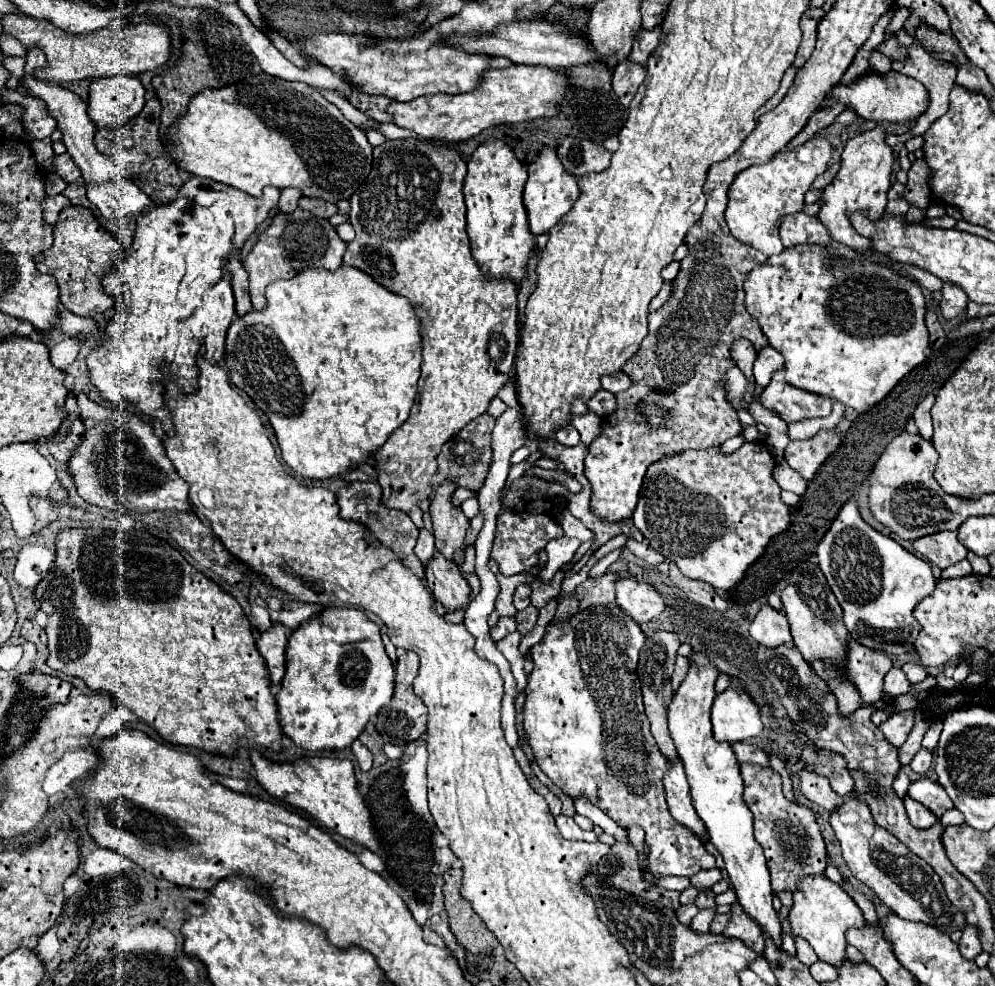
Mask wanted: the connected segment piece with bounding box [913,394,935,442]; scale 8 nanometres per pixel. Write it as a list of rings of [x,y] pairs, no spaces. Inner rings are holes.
[[[931,394],[931,396],[927,396],[919,406],[917,406],[917,410],[915,410],[915,424],[917,424],[917,428],[919,428],[919,434],[927,440],[927,442],[931,442],[931,436],[933,436],[933,428],[931,428],[931,414],[929,414],[929,410],[931,410],[931,406],[933,406],[933,402],[935,402],[935,396]]]

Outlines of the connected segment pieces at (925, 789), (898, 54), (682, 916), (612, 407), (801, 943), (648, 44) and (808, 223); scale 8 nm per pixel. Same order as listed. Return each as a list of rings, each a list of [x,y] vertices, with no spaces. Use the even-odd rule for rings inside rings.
[[[921,776],[917,780],[913,780],[909,784],[909,790],[907,790],[909,798],[913,798],[915,802],[921,802],[923,806],[927,806],[931,812],[935,812],[939,818],[943,816],[945,810],[953,808],[953,802],[951,798],[947,796],[945,788],[939,784],[939,782],[933,782],[931,778],[927,776]]]
[[[889,34],[885,38],[885,42],[881,42],[875,50],[881,52],[881,54],[885,54],[891,60],[901,60],[901,62],[907,60],[907,46],[903,46],[903,44],[897,42],[897,34]]]
[[[689,904],[689,906],[681,906],[675,914],[677,914],[677,918],[679,918],[681,924],[687,924],[689,926],[691,920],[695,918],[695,914],[699,914],[699,908],[695,904]]]
[[[601,390],[597,392],[597,396],[593,396],[593,400],[589,400],[589,408],[591,412],[599,414],[599,416],[609,416],[617,410],[617,400],[615,400],[615,394],[607,392],[607,390]]]
[[[795,938],[795,944],[797,944],[797,958],[799,958],[801,962],[805,962],[805,964],[809,966],[809,964],[815,964],[815,962],[819,960],[817,954],[813,952],[813,948],[809,946],[807,940],[803,940],[803,938]]]
[[[655,26],[653,30],[641,28],[635,36],[633,36],[633,50],[629,54],[629,60],[645,64],[645,60],[649,58],[649,54],[657,48],[659,44],[659,36],[661,36],[661,26]]]
[[[803,212],[789,214],[781,222],[781,242],[785,248],[799,244],[829,244],[829,232],[819,222],[817,216],[807,216]]]

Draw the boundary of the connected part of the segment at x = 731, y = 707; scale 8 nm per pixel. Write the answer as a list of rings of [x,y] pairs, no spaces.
[[[727,688],[727,692],[717,694],[711,708],[713,736],[719,742],[743,742],[755,738],[763,732],[763,722],[757,704],[749,694]]]

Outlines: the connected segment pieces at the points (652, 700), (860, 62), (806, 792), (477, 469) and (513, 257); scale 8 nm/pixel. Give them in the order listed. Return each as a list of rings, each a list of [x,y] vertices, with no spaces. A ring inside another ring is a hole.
[[[655,632],[651,638],[647,638],[647,642],[641,648],[641,656],[639,656],[639,670],[637,676],[641,680],[641,690],[643,690],[643,702],[645,702],[645,712],[647,718],[651,722],[651,734],[657,740],[657,746],[661,750],[661,754],[669,760],[675,762],[677,760],[677,750],[673,746],[673,740],[669,736],[667,730],[667,708],[673,700],[673,688],[671,688],[671,674],[673,674],[673,666],[675,666],[675,658],[677,658],[677,650],[679,650],[681,642],[675,634],[671,632]]]
[[[863,44],[863,48],[857,52],[855,60],[851,62],[851,66],[845,70],[845,74],[843,74],[843,78],[841,78],[841,84],[851,84],[851,82],[857,80],[859,76],[871,72],[871,68],[869,68],[869,56],[871,56],[873,48],[875,48],[875,46],[871,46],[871,44]]]
[[[801,770],[799,786],[801,786],[803,796],[807,796],[811,802],[819,804],[825,810],[833,810],[833,808],[841,806],[841,800],[845,800],[831,790],[829,780],[825,776],[819,776],[819,774],[809,772],[809,770]]]
[[[485,412],[477,420],[471,420],[451,440],[447,440],[437,456],[439,470],[435,474],[435,482],[453,482],[455,486],[463,486],[467,490],[477,492],[481,488],[481,484],[489,472],[489,464],[491,464],[491,444],[489,444],[491,430],[493,430],[493,416],[489,416]]]
[[[487,140],[467,162],[467,176],[463,194],[467,204],[467,234],[471,240],[473,258],[481,264],[487,276],[507,276],[521,282],[535,236],[527,226],[527,212],[523,206],[523,186],[527,168],[517,160],[515,152],[501,140]]]

